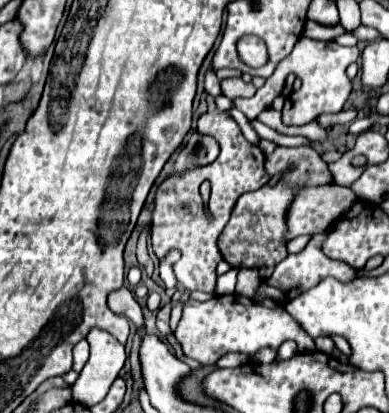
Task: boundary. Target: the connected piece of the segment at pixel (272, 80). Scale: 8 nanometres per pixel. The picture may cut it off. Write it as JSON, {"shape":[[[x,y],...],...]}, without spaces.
{"shape":[[[302,36],[294,44],[294,50],[276,66],[276,72],[266,80],[266,84],[262,88],[256,90],[256,94],[252,98],[234,98],[232,102],[240,112],[244,112],[244,116],[248,120],[252,120],[262,110],[270,108],[274,98],[282,94],[288,74],[296,74],[298,78],[302,78],[302,88],[292,92],[286,98],[286,104],[284,104],[284,110],[282,110],[282,122],[284,124],[300,126],[300,124],[314,120],[314,116],[318,116],[322,112],[340,112],[346,98],[350,96],[350,90],[352,90],[352,84],[346,76],[346,68],[352,62],[356,62],[358,56],[360,56],[360,52],[358,52],[356,46],[348,48],[348,46],[340,46],[336,42],[320,42],[320,40],[312,40],[312,38]]]}

